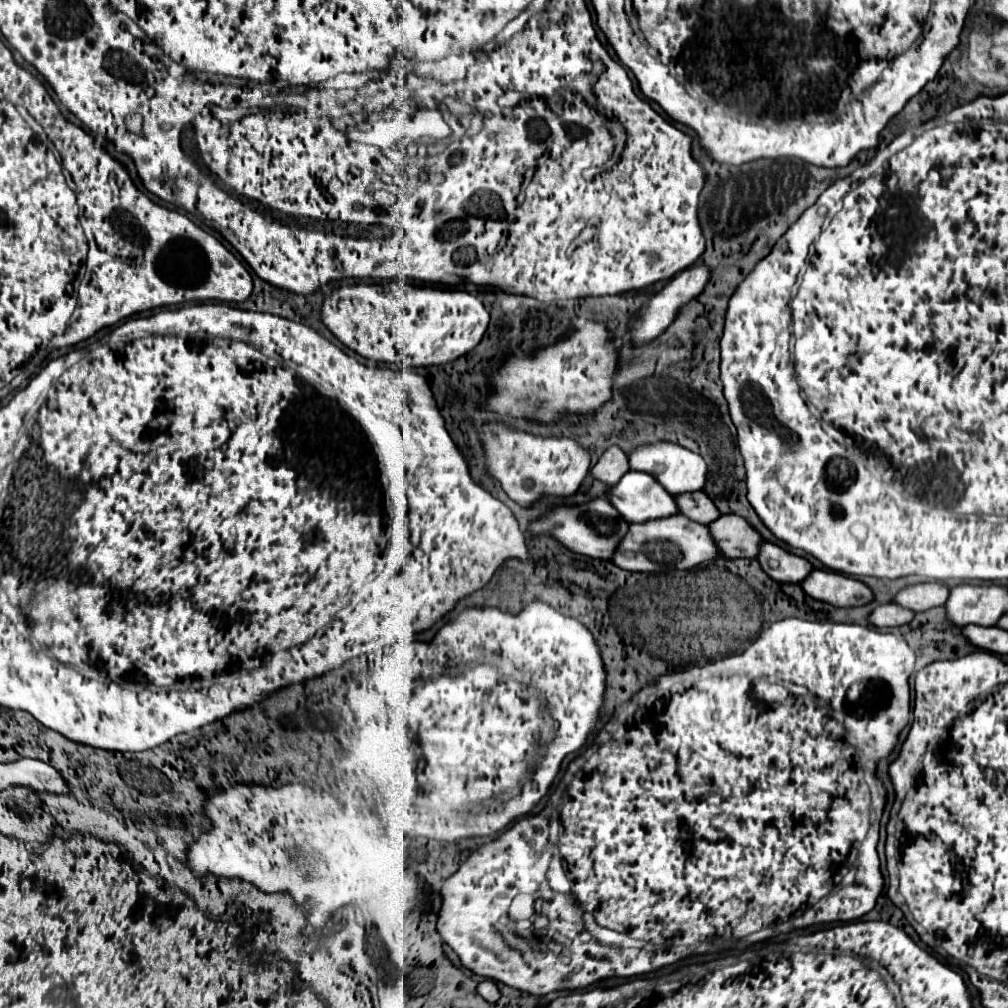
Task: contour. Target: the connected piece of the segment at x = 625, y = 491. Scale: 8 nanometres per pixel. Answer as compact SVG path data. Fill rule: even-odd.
M628 471L622 479L606 489L608 501L628 523L642 523L678 513L672 495L642 471Z

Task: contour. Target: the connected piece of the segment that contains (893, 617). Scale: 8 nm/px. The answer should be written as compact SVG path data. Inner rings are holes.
M884 603L884 605L878 605L868 615L868 623L872 627L898 627L898 625L910 623L912 617L914 617L914 611L904 609L896 603Z

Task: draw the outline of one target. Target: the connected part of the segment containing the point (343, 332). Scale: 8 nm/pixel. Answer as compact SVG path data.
M390 281L374 285L350 285L330 293L322 307L326 327L352 351L374 361L401 363L404 367L442 365L472 351L484 337L490 315L484 305L466 291L420 287L408 281Z

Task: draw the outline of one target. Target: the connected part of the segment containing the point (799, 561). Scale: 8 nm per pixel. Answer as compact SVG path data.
M768 541L760 543L756 559L760 567L780 583L800 583L812 571L812 565L804 557L792 555Z

